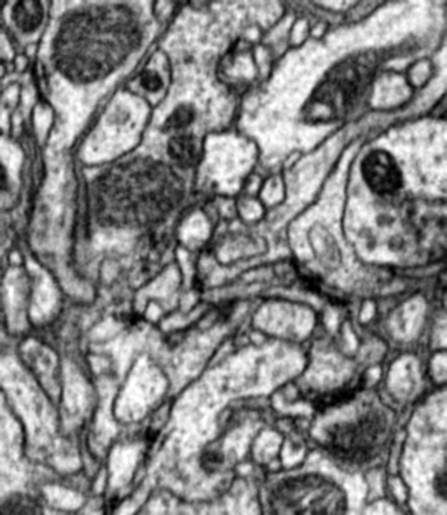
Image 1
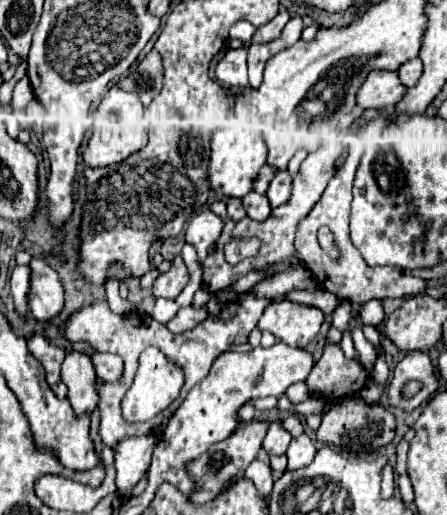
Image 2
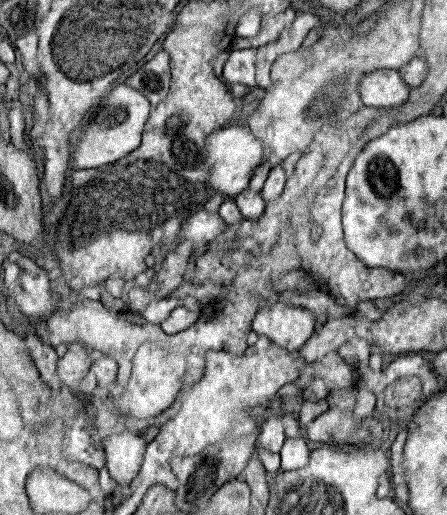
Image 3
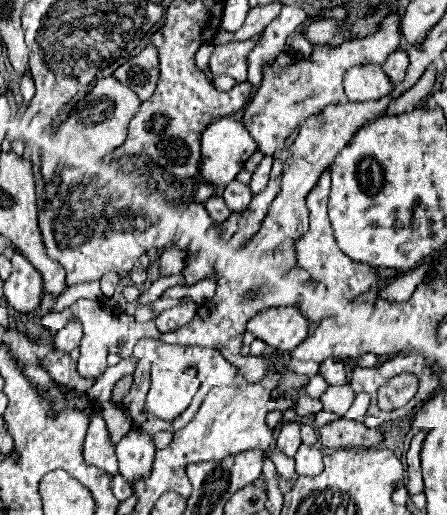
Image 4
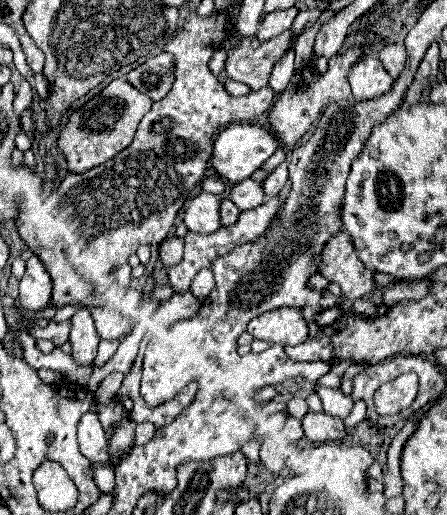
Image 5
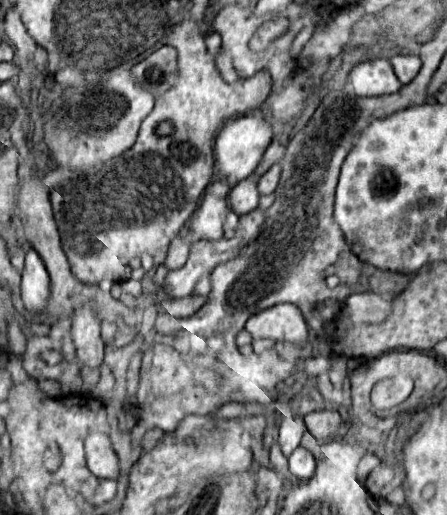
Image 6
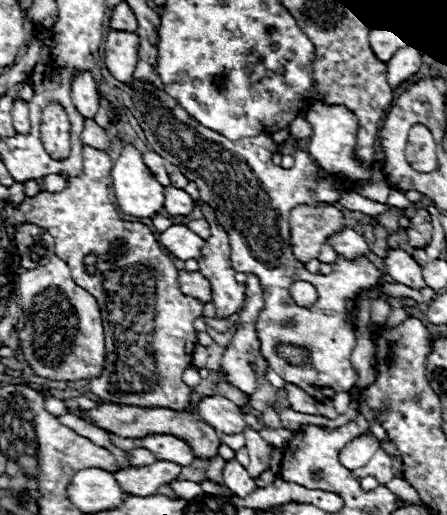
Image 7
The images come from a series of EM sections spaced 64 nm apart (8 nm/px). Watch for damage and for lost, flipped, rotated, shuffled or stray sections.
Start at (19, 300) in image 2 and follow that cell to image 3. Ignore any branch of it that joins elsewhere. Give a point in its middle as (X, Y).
(11, 270)

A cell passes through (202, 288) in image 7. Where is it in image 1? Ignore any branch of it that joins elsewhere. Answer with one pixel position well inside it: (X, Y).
(166, 289)

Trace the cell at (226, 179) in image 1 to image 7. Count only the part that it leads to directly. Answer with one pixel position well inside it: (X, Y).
(140, 193)

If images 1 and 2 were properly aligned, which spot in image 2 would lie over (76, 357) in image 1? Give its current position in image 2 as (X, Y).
(83, 357)

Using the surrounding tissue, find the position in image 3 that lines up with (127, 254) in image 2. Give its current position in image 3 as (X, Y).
(120, 254)

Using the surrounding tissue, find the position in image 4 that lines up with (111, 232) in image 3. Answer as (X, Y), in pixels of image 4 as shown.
(105, 231)

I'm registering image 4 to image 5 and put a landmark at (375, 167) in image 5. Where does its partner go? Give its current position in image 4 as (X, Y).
(359, 160)

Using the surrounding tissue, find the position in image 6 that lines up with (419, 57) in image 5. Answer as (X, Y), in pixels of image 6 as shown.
(433, 66)

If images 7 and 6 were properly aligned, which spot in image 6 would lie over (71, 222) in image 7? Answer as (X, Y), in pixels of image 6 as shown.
(194, 94)

